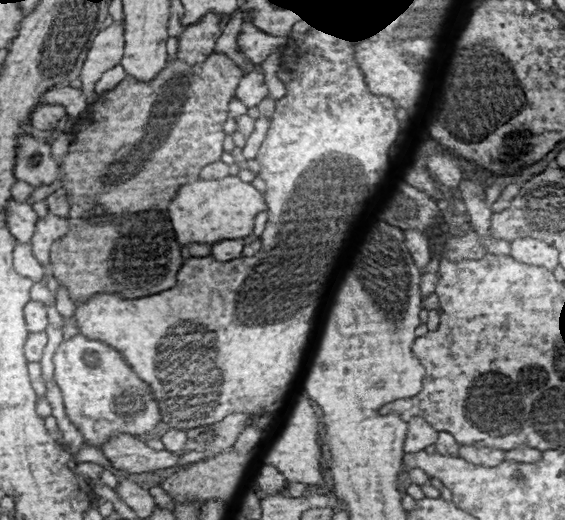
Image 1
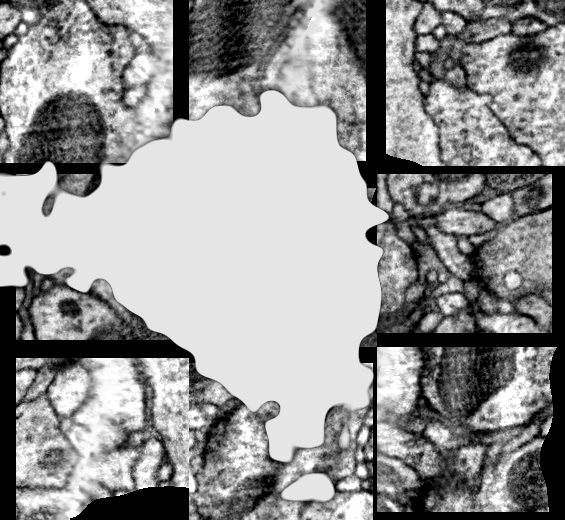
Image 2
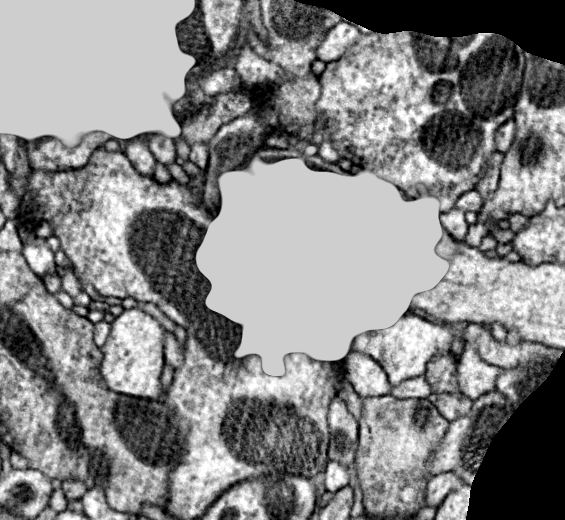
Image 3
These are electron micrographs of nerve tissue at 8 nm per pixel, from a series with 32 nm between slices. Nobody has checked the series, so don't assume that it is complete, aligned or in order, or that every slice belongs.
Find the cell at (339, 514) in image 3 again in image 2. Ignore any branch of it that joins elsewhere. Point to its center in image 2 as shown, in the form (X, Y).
(457, 222)

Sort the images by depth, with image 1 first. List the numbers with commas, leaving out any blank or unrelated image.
1, 3, 2

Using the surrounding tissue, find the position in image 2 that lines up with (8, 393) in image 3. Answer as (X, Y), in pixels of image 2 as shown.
(254, 426)

